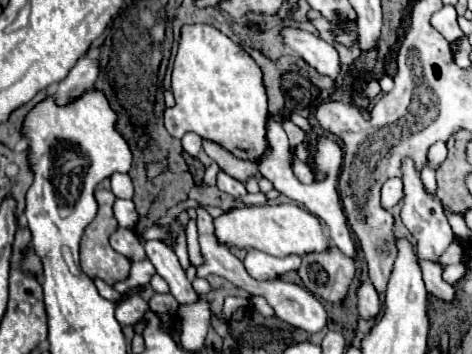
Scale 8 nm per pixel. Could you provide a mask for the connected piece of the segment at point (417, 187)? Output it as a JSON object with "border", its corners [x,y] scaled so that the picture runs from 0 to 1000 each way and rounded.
{"border":[[[869,444],[852,449],[852,517],[856,517],[856,579],[852,579],[852,630],[873,658],[873,669],[886,686],[886,720],[903,737],[928,737],[928,726],[949,703],[949,692],[962,681],[962,658],[953,647],[953,630],[941,607],[936,579],[924,568],[919,551],[911,551],[898,534],[898,517],[890,506],[890,489],[881,483],[881,466]]]}

